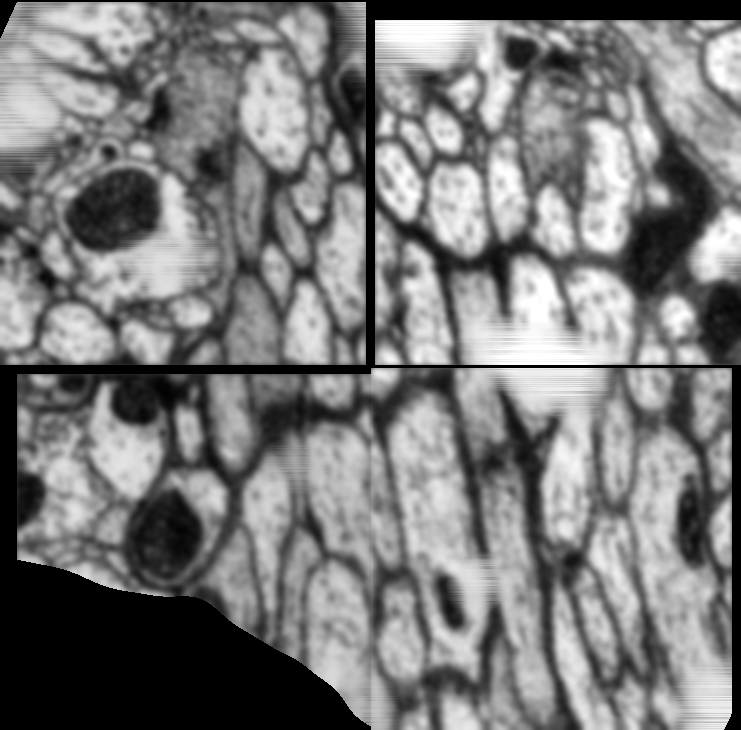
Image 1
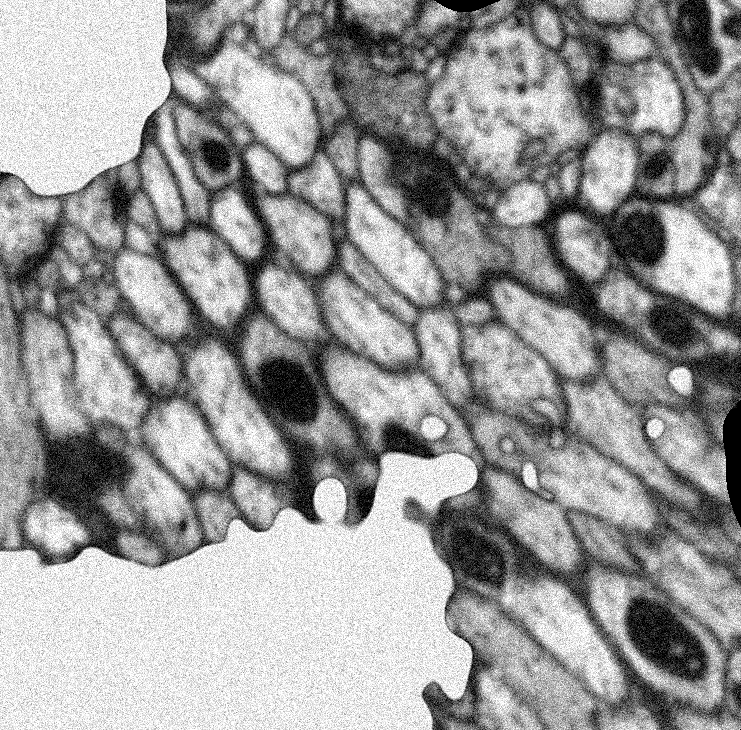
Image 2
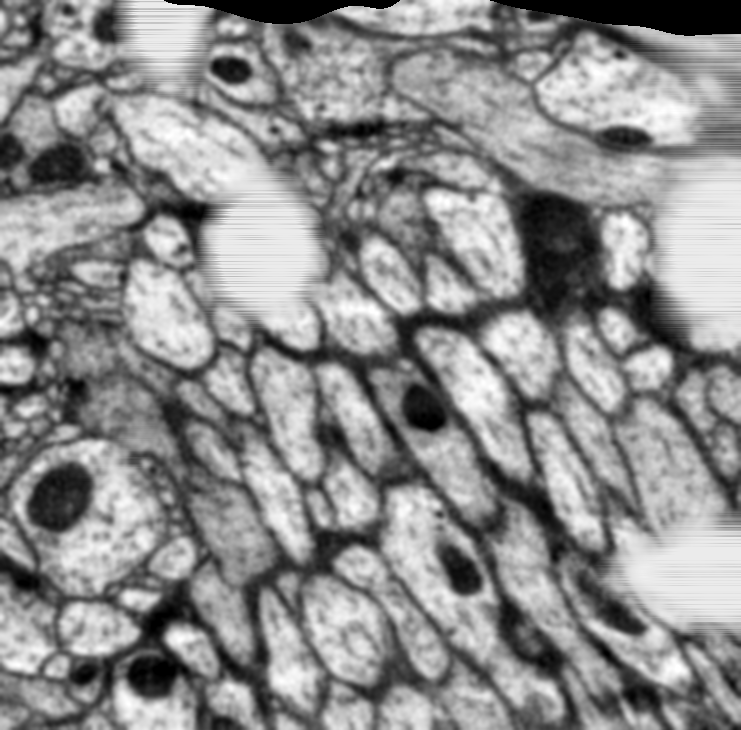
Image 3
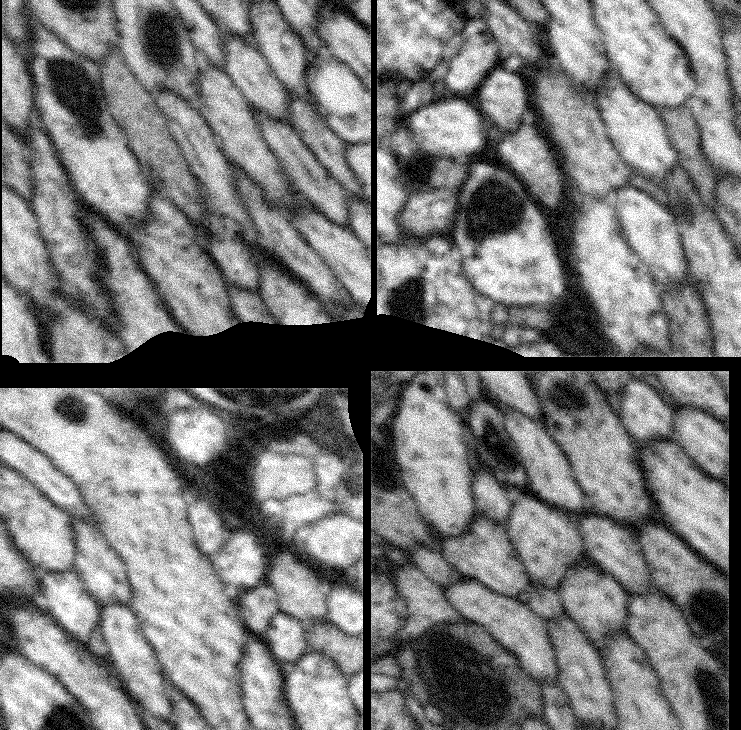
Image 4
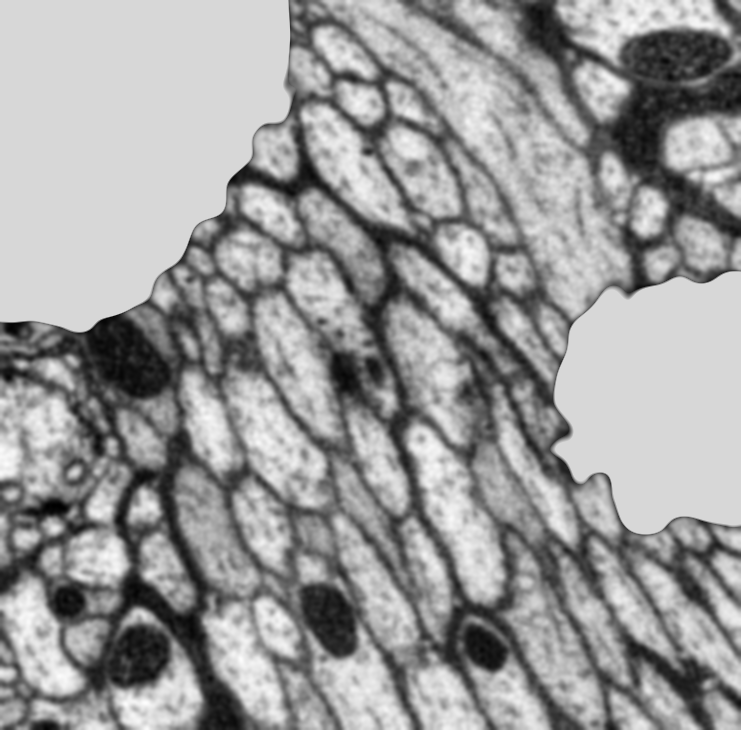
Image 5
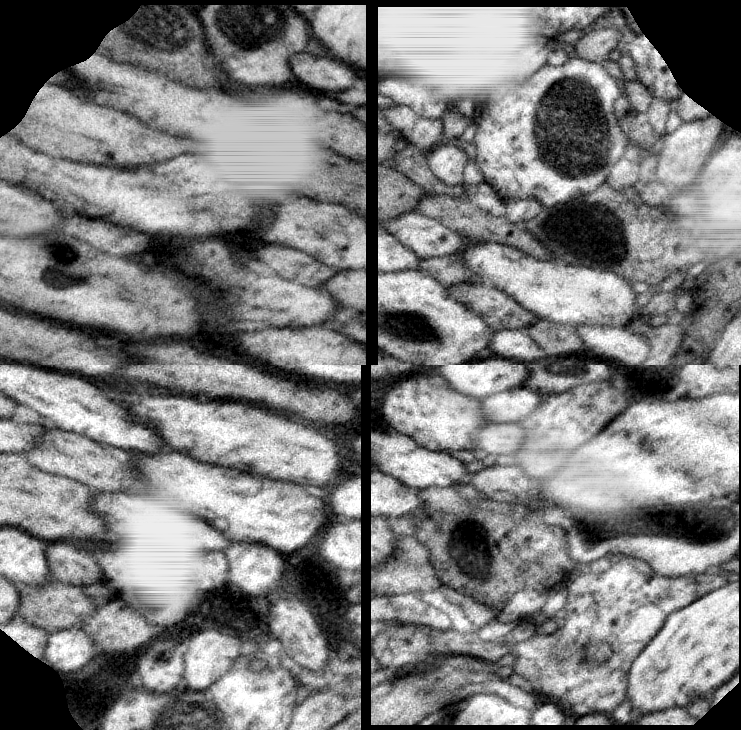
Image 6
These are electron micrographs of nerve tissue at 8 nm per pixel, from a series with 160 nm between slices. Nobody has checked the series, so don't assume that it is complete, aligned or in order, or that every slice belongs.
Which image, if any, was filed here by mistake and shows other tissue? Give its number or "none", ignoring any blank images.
none

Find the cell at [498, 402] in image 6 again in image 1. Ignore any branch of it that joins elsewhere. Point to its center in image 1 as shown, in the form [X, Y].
[411, 133]

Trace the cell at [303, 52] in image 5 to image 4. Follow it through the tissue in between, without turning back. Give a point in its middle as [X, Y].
[647, 417]

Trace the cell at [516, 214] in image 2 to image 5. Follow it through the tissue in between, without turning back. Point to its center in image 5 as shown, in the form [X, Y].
[103, 507]

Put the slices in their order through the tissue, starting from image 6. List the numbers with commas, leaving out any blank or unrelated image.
6, 1, 3, 2, 4, 5

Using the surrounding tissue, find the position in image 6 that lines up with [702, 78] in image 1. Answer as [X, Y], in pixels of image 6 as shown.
[485, 698]

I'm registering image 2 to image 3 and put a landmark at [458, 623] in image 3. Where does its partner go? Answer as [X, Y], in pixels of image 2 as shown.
[484, 501]

